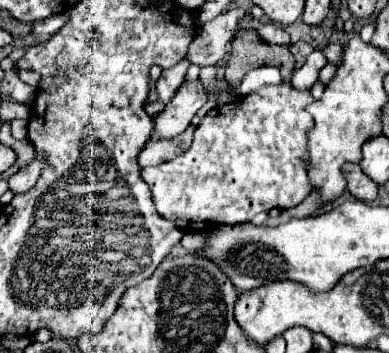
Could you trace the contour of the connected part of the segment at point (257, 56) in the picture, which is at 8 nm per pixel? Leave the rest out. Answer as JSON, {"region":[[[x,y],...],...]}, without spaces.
{"region":[[[244,30],[236,40],[232,42],[232,50],[228,54],[226,62],[226,82],[230,86],[238,86],[244,78],[244,74],[252,68],[260,66],[276,66],[282,72],[282,80],[290,82],[296,60],[288,46],[274,46],[262,42],[256,32]]]}

